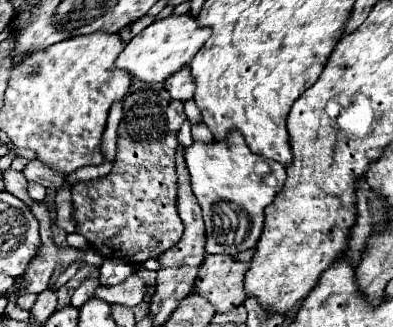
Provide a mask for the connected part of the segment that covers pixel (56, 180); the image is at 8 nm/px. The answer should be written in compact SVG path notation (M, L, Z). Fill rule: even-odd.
M31 159L31 161L25 165L23 175L25 175L25 179L27 179L29 183L41 183L43 187L49 187L49 189L53 189L53 191L57 191L57 187L61 187L61 183L63 183L63 175L59 175L59 173L55 173L53 169L45 167L45 165L43 165L41 161L37 161L37 159Z

